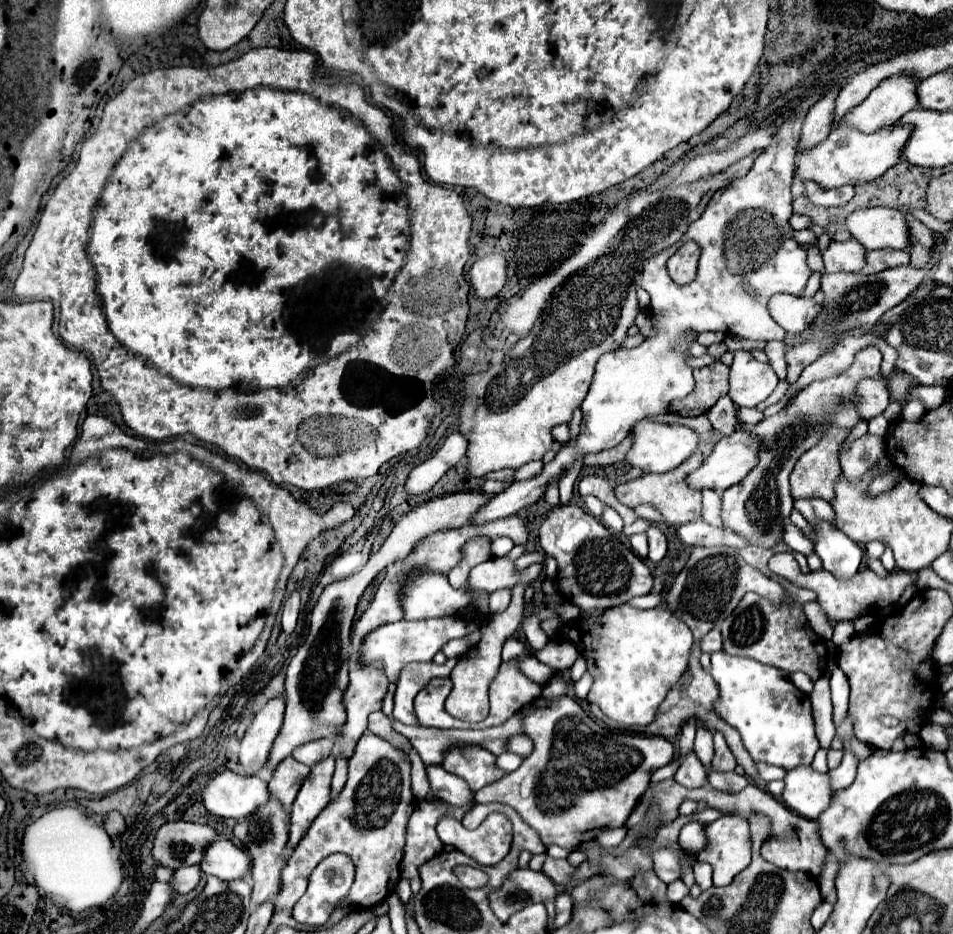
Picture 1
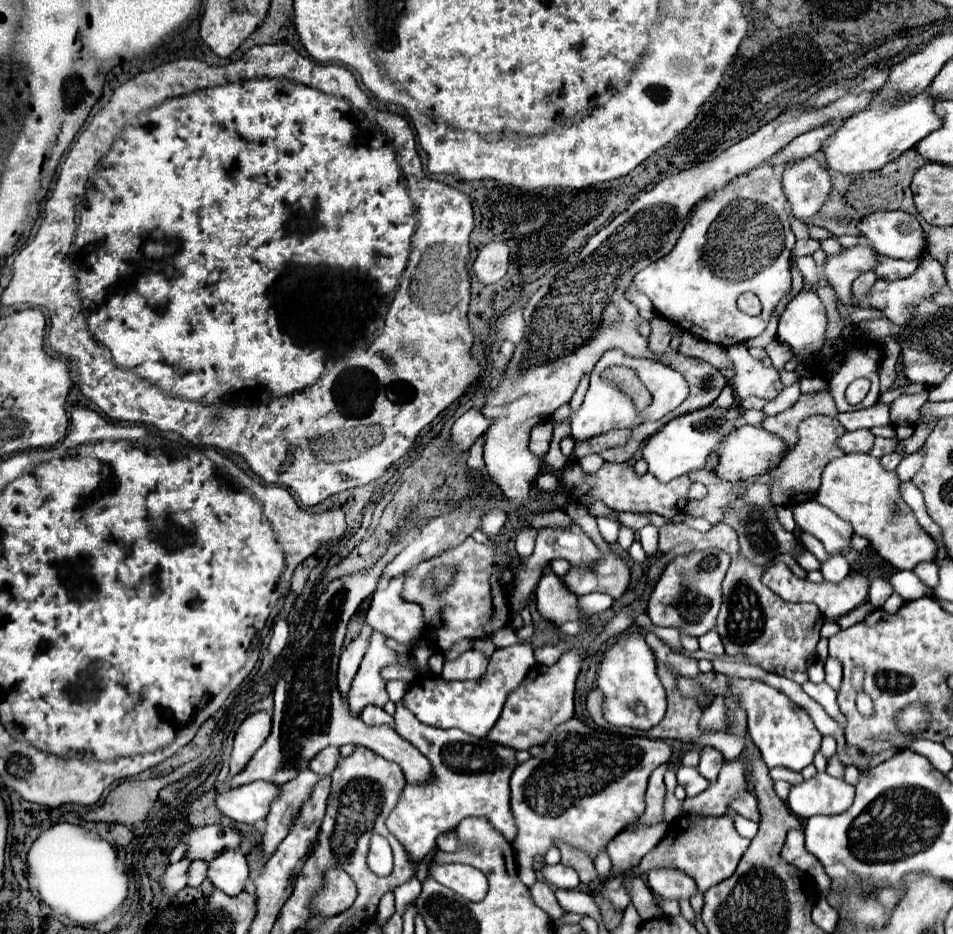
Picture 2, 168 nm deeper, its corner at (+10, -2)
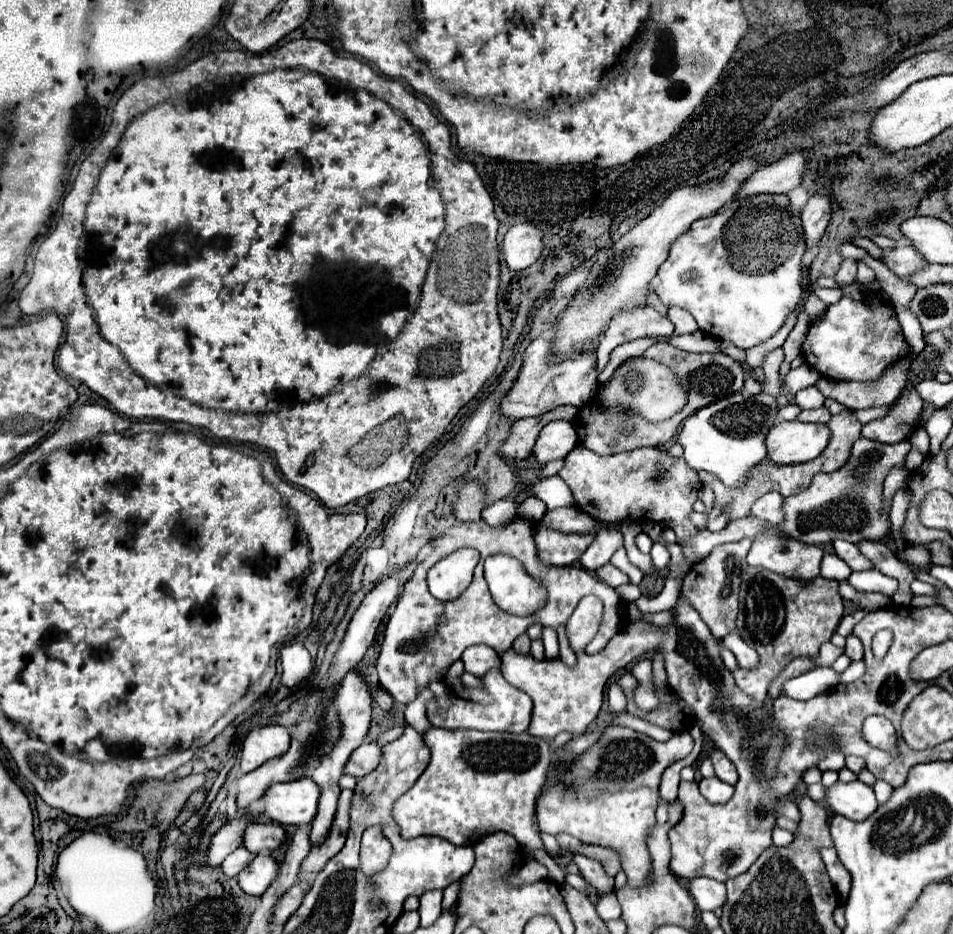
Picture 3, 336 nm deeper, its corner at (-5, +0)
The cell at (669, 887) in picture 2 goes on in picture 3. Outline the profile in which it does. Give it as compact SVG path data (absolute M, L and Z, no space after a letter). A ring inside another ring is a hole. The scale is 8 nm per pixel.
M693 877L687 881L687 891L693 897L699 911L713 911L717 907L723 907L723 901L727 899L725 883L707 879L707 877Z

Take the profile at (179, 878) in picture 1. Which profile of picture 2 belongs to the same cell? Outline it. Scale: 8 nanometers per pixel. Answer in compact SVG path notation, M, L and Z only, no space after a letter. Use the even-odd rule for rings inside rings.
M202 859L194 861L188 871L188 885L198 887L206 879L206 873L208 873L208 861L202 861Z

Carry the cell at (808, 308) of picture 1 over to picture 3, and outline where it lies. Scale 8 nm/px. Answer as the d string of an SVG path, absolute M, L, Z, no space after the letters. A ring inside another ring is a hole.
M841 297L809 325L803 341L803 357L807 365L835 381L877 381L885 367L905 355L909 355L909 345L903 337L901 325L897 323L893 307L887 301L877 303L873 309L865 301L857 303L851 301L851 297Z

